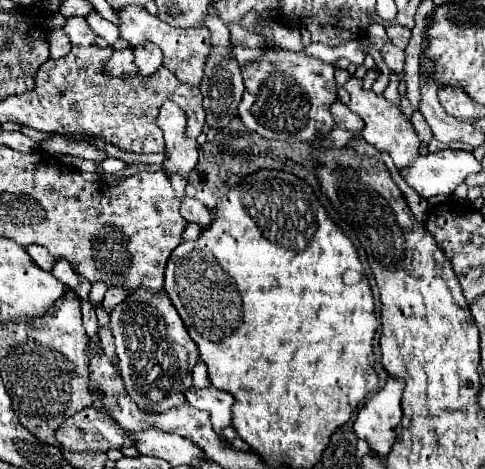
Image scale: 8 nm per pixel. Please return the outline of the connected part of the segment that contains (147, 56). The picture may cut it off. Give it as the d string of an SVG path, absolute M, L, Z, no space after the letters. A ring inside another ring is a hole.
M140 44L134 48L134 64L138 66L140 74L148 76L148 74L154 74L160 64L162 64L162 50L156 46L156 44Z

